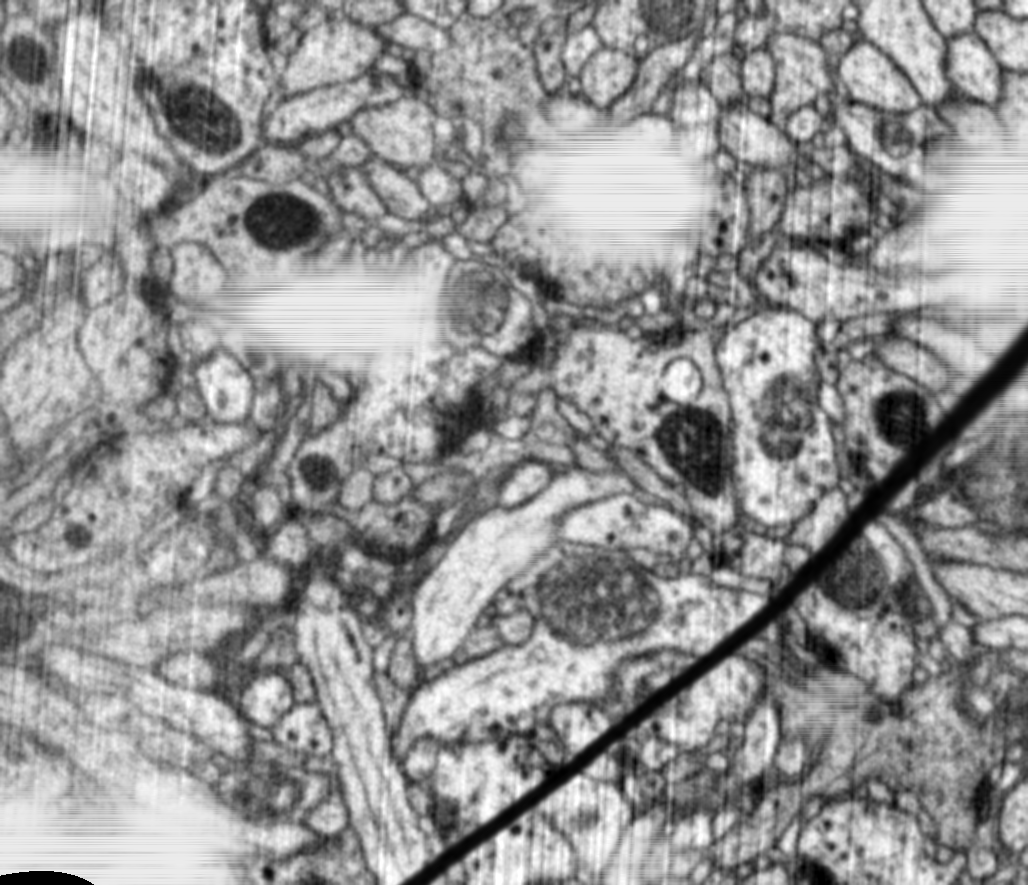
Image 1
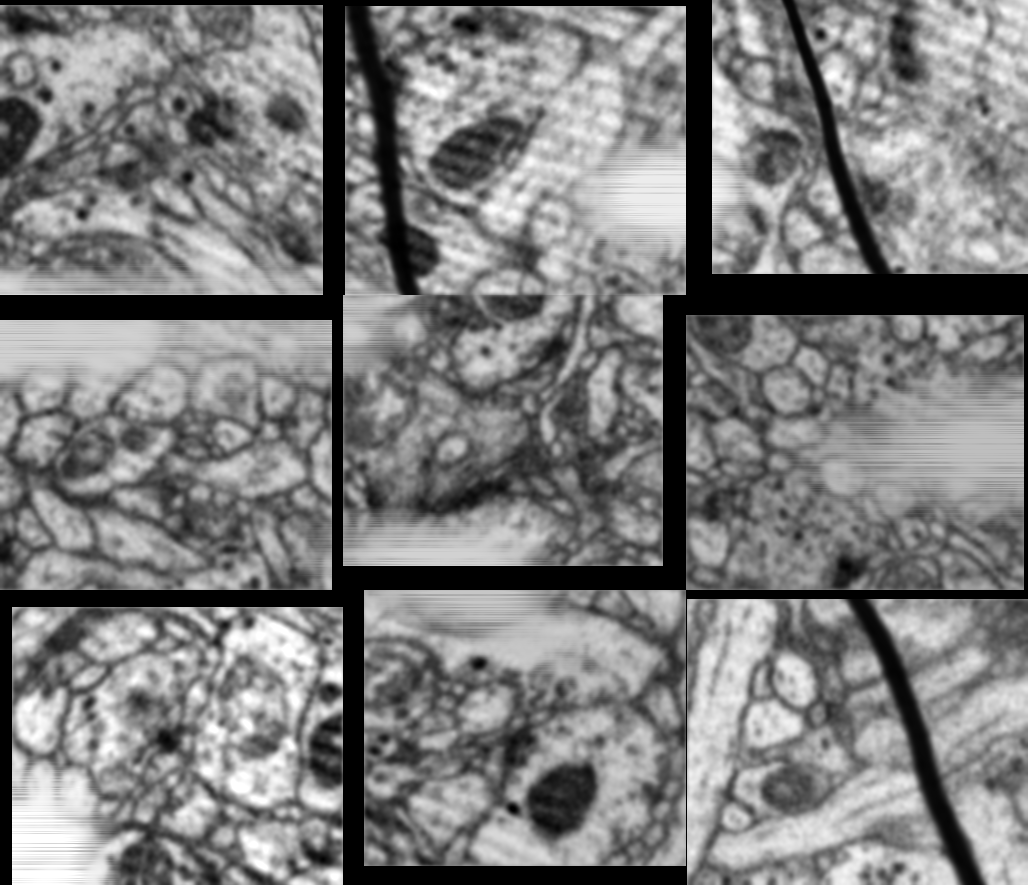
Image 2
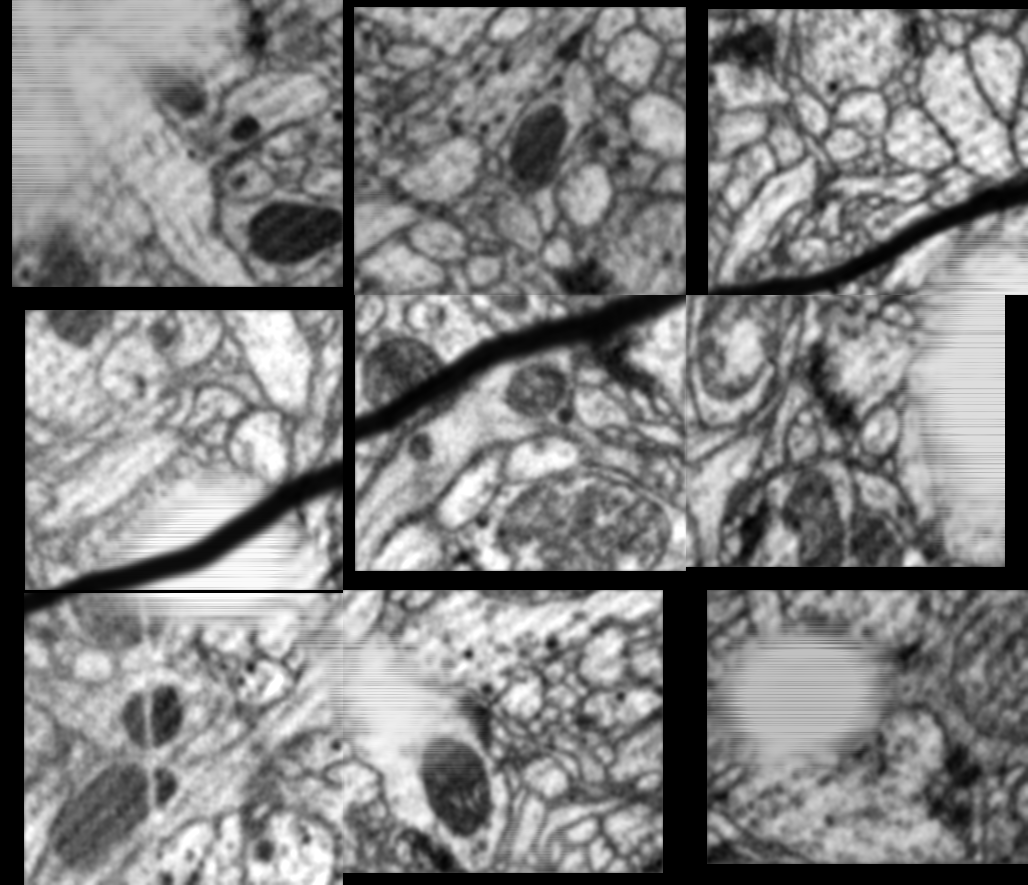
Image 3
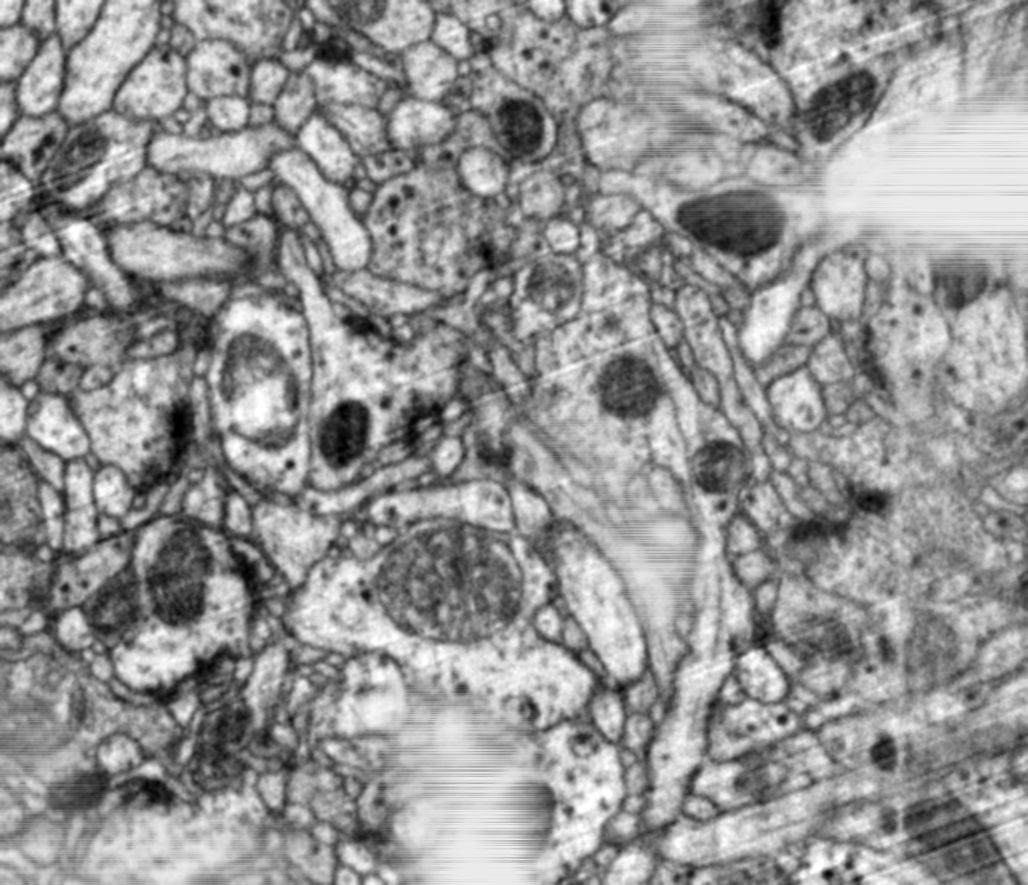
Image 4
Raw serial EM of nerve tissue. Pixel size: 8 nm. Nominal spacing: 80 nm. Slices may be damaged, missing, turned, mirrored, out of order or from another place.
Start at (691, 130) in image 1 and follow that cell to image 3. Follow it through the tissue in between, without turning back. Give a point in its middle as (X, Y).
(752, 169)

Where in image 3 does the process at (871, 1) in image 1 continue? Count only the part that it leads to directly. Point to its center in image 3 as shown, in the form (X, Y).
(950, 94)

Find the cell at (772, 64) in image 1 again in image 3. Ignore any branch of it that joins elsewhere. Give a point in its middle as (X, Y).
(814, 115)

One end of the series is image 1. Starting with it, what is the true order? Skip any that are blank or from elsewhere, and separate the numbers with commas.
1, 2, 4, 3

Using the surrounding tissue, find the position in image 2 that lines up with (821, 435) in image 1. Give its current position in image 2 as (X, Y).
(210, 725)

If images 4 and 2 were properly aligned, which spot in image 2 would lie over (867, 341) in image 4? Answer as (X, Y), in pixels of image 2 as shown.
(901, 32)

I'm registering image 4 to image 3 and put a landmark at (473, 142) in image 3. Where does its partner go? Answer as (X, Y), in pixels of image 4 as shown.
(576, 113)

